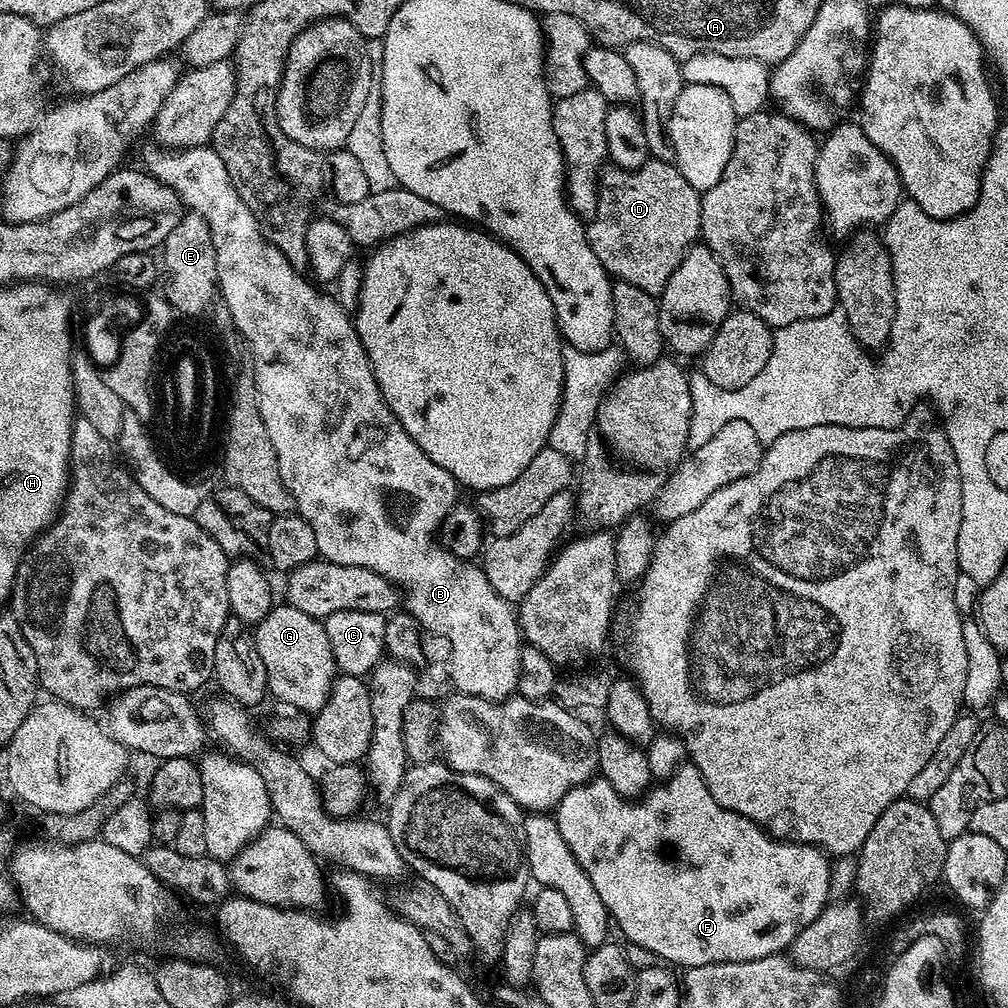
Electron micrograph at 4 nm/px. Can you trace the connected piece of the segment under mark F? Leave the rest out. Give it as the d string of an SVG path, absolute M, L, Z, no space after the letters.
M690 762L681 764L672 777L645 792L637 801L619 796L614 786L610 786L610 782L606 782L603 778L587 780L585 784L579 784L577 788L570 790L566 798L562 798L562 802L554 809L554 815L558 822L558 830L562 830L562 838L566 838L566 846L570 846L570 854L578 858L578 866L582 866L590 882L594 882L594 890L598 890L602 902L606 902L606 910L614 921L615 927L617 924L624 931L623 939L638 942L638 946L646 946L646 950L653 952L661 961L672 966L681 964L681 969L684 970L707 964L725 964L726 962L737 964L747 960L761 960L767 956L783 953L791 949L797 934L806 926L810 926L814 918L818 918L818 914L830 900L828 891L830 890L832 865L829 857L821 849L813 848L810 844L778 840L775 836L769 836L750 818L722 807L714 798L714 794L710 794L698 766Z

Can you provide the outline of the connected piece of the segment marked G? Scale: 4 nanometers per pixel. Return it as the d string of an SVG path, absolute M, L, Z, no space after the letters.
M281 602L255 625L254 635L262 666L266 666L271 699L281 700L301 714L320 712L338 675L334 650L330 650L330 638L326 638L323 623L315 616L302 614L294 605Z

